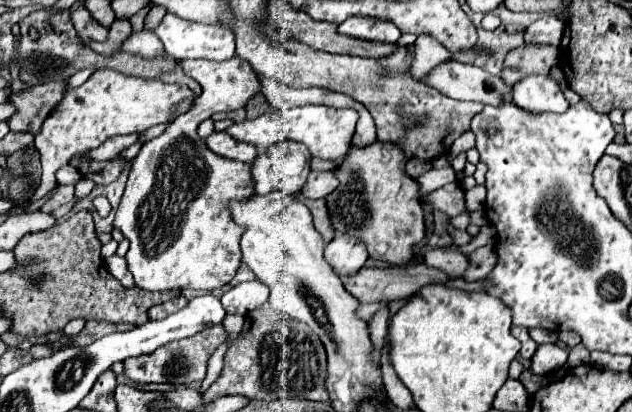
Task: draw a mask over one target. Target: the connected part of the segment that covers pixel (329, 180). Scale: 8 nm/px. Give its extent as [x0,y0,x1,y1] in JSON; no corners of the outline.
[301,171,337,199]

